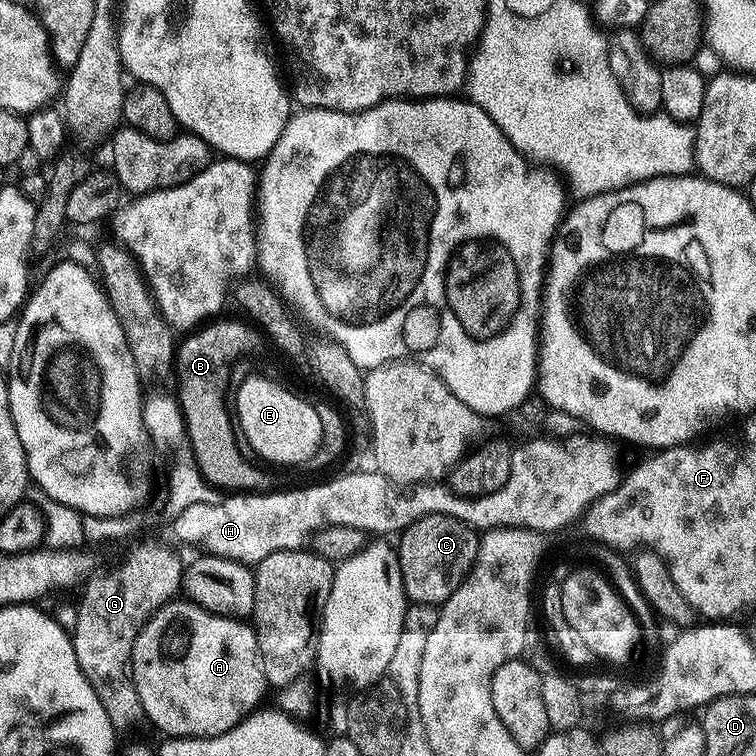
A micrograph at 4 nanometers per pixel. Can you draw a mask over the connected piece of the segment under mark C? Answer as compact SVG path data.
M430 514L418 518L410 527L399 533L398 555L404 595L412 604L439 606L468 577L480 549L477 529L463 524L458 518L446 514Z

